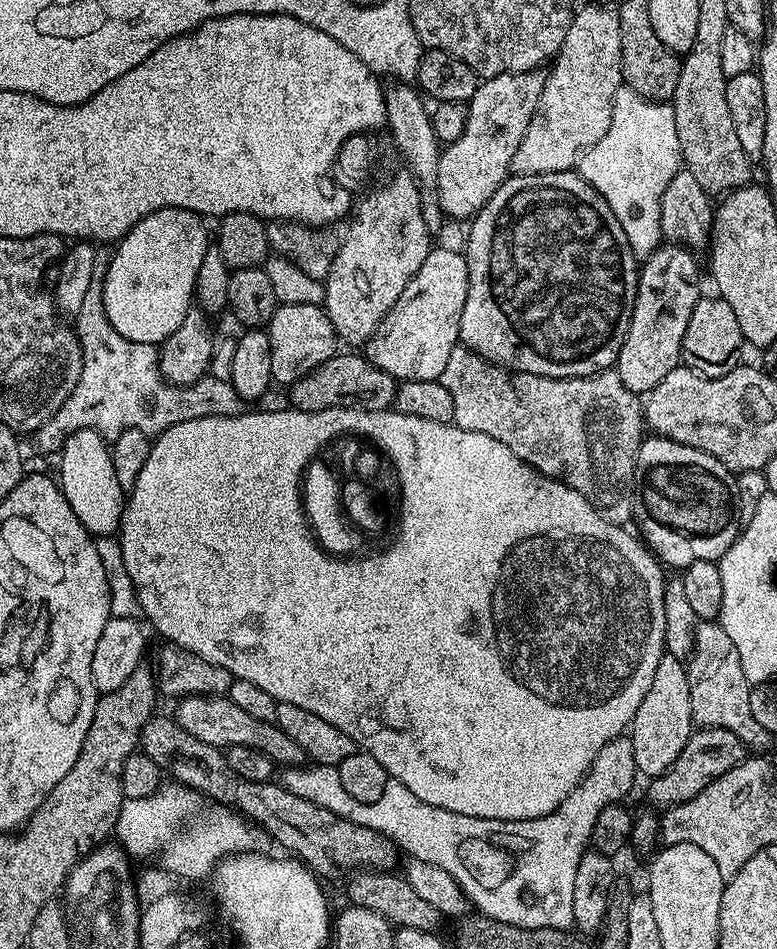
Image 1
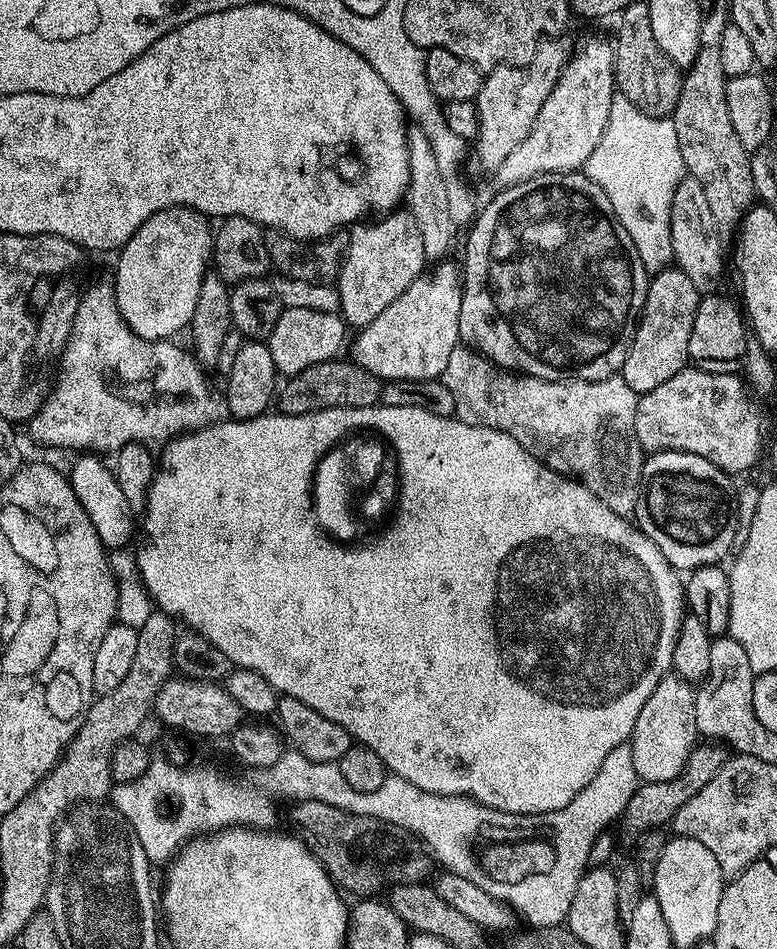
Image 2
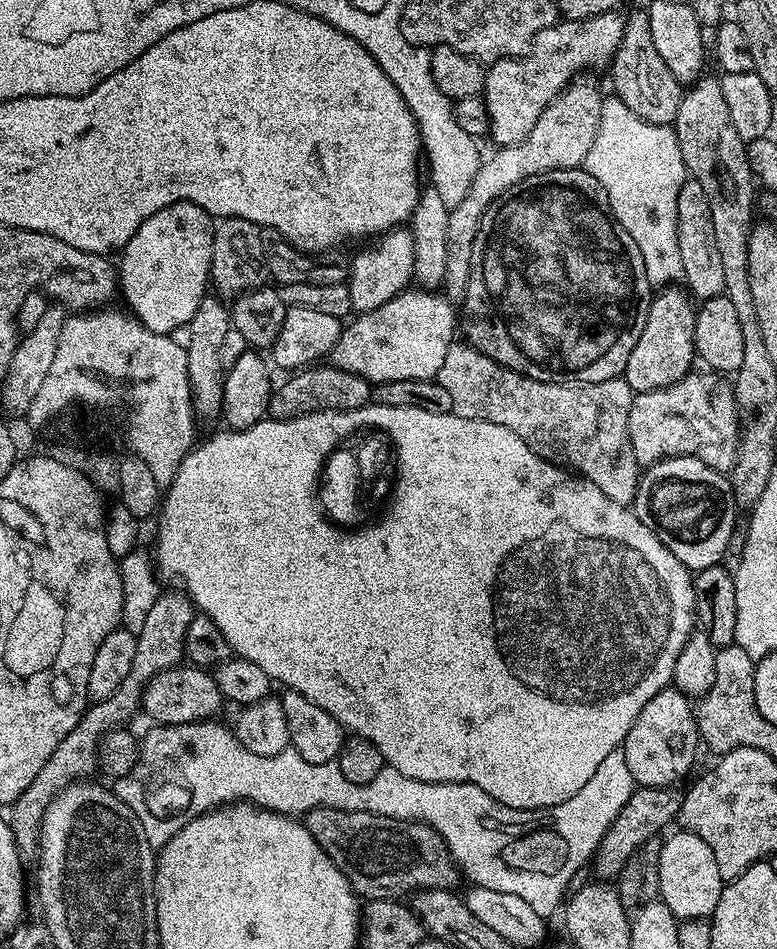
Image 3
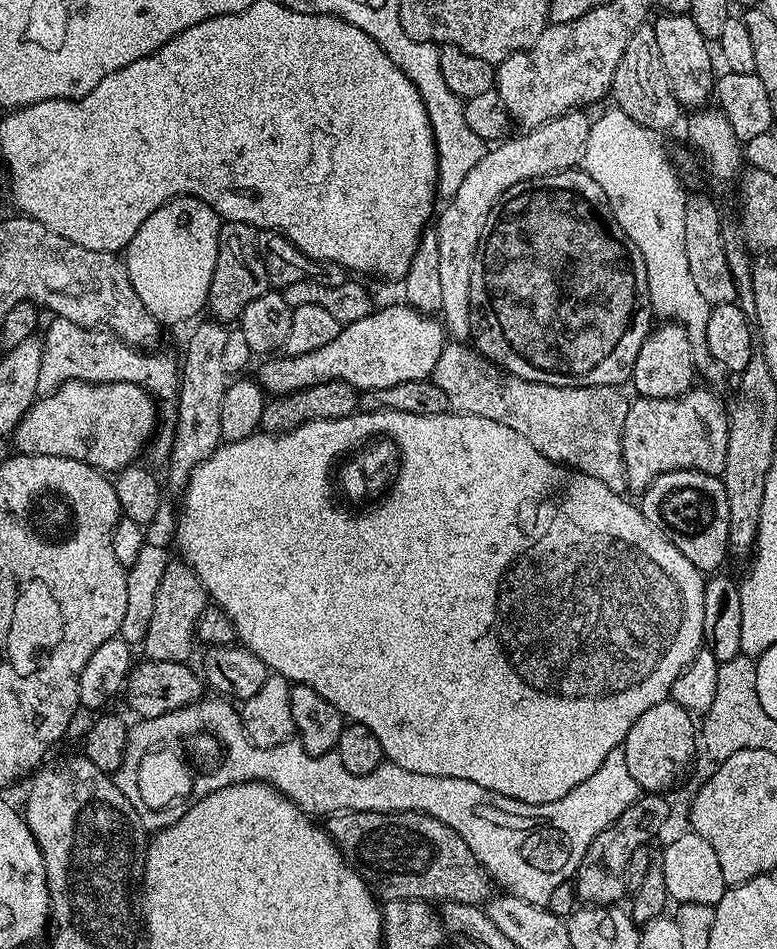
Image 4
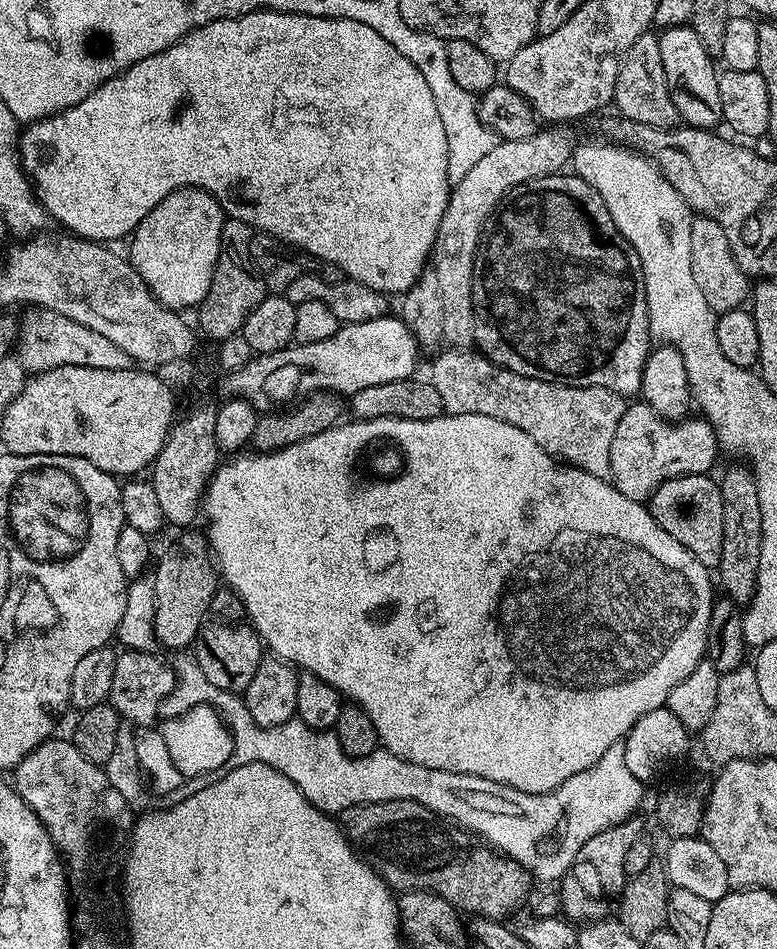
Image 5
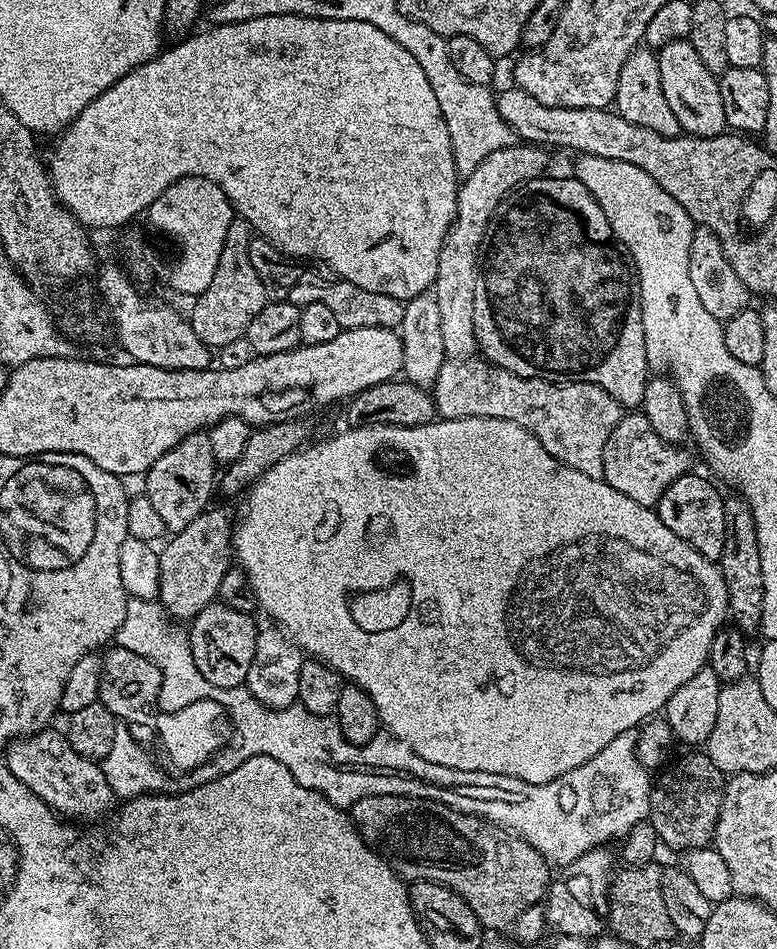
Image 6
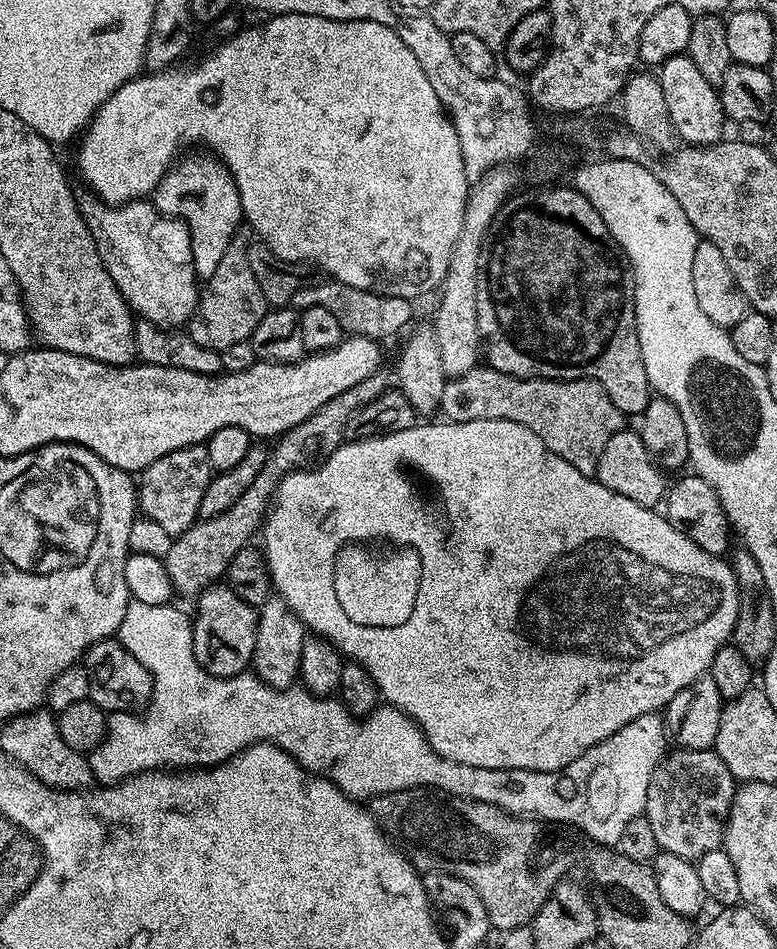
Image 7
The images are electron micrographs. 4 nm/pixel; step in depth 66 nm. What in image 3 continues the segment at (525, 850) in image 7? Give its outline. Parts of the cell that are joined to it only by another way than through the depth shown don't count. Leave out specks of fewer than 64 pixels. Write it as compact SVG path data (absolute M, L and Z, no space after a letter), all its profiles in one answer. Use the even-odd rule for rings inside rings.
M315 808L306 813L303 826L310 832L314 842L322 846L324 853L338 866L340 873L348 879L352 891L365 901L400 900L409 894L423 892L425 888L455 889L458 869L452 861L444 840L433 828L418 824L415 820L395 820L369 812L347 812L337 808Z

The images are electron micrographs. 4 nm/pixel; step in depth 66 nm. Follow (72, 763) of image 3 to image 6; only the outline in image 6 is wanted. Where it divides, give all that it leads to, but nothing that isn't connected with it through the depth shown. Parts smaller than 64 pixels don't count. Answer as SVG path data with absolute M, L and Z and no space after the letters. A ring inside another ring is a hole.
M206 510L186 526L186 530L175 533L159 549L160 554L160 605L168 611L176 622L191 622L197 614L219 597L222 578L226 578L226 570L234 564L234 520L224 512Z

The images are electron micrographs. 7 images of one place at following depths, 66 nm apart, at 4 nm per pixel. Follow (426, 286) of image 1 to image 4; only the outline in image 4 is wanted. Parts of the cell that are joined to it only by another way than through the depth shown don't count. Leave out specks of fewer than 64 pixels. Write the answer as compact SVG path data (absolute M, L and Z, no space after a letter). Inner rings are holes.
M399 303L389 308L377 307L366 318L343 325L338 338L326 342L326 346L318 346L318 350L310 350L310 354L280 354L265 359L268 361L258 375L261 389L278 397L330 380L341 380L358 390L371 390L398 386L398 382L429 379L446 343L443 323L435 315Z

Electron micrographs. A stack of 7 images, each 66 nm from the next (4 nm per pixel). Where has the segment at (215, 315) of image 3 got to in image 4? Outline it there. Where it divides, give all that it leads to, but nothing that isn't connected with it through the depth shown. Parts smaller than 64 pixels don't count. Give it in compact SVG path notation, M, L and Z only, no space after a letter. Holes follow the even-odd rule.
M215 318L207 319L201 319L201 324L189 334L188 345L184 348L184 360L182 356L182 367L179 369L180 390L174 401L176 424L172 453L166 465L168 484L176 490L185 488L196 465L201 464L222 443L220 407L224 389L230 383L230 373L222 366L222 345L226 342L229 329Z

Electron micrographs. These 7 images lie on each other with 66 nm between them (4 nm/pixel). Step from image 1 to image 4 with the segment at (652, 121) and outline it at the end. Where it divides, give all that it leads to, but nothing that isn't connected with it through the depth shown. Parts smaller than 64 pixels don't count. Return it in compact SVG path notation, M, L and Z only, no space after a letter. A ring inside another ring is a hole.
M609 106L600 117L593 119L588 126L586 146L582 157L582 170L602 186L606 198L610 202L610 210L626 230L630 242L638 246L642 258L646 262L646 282L650 290L650 302L653 313L668 322L681 324L692 340L692 356L696 360L697 369L713 367L714 361L708 347L703 344L706 334L706 322L710 322L713 305L698 294L698 286L694 286L694 277L690 274L690 262L686 262L686 191L680 185L680 176L674 165L668 161L664 148L659 144L657 133L651 128L643 128L630 114L621 108Z

